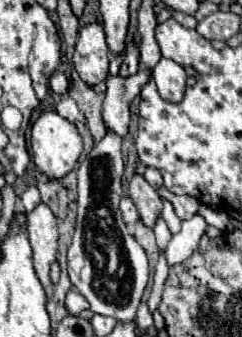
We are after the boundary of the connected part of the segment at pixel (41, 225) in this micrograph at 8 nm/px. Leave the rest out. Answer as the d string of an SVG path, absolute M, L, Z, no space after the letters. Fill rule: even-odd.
M39 204L33 212L27 214L27 234L33 246L33 264L37 276L47 292L47 298L51 298L53 284L49 280L49 266L57 252L57 224L53 212L45 204Z

